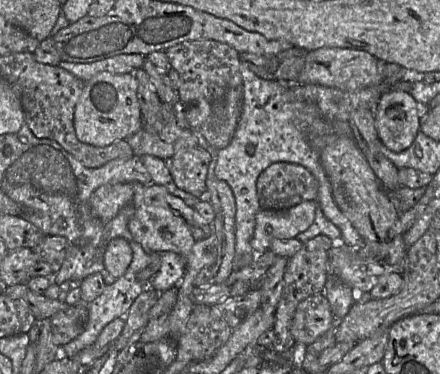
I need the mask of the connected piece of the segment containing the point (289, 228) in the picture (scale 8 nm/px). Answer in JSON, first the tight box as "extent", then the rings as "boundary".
{"extent":[251,201,316,255],"boundary":[[[304,201],[286,210],[260,209],[256,214],[256,224],[251,248],[256,255],[269,250],[273,239],[291,239],[307,230],[314,221],[316,201]]]}

